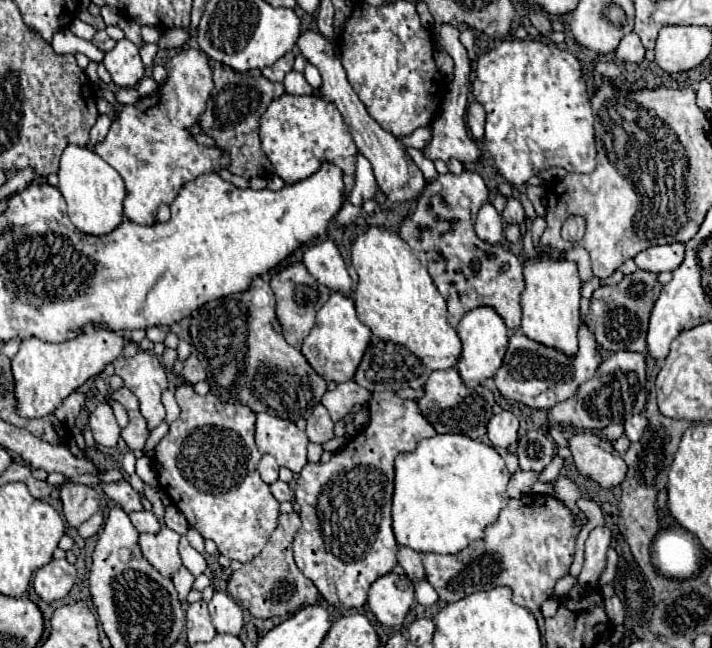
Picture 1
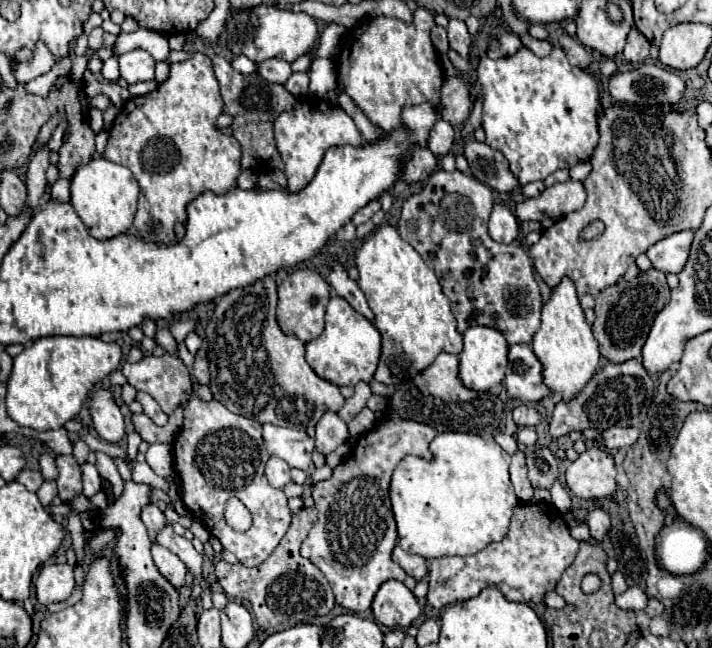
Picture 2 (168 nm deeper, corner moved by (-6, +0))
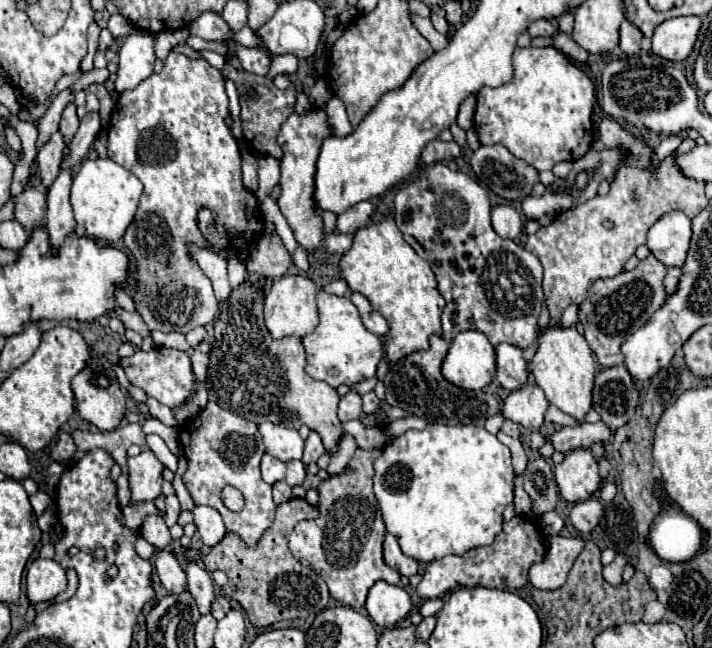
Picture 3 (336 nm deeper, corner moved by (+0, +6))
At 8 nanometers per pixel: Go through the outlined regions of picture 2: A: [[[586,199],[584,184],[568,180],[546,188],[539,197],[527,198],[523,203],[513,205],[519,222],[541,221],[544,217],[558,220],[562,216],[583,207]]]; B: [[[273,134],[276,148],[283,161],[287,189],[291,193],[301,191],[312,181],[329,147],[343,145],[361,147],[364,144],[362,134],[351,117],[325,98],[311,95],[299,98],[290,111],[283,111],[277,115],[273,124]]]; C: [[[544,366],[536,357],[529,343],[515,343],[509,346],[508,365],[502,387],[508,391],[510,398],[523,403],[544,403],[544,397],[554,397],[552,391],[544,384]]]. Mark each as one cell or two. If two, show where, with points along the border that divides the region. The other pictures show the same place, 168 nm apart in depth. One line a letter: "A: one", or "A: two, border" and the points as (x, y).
A: one
B: one
C: one

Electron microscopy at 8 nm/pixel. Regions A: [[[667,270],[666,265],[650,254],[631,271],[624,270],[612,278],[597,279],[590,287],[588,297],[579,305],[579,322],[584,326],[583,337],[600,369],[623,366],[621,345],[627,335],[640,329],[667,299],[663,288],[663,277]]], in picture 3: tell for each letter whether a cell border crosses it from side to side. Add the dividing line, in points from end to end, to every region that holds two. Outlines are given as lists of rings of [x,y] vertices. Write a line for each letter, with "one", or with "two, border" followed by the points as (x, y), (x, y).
A: one

